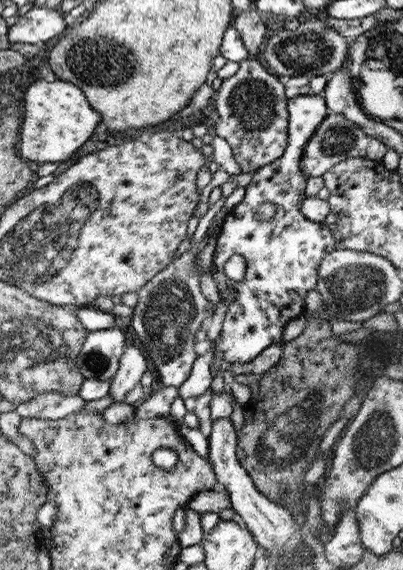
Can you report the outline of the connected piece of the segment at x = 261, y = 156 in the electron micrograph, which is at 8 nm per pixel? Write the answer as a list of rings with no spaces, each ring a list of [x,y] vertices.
[[[246,59],[239,63],[234,75],[223,80],[215,94],[220,123],[216,123],[214,131],[217,137],[228,142],[242,172],[255,172],[283,154],[287,146],[289,113],[284,84],[279,76],[268,72],[258,59]]]

